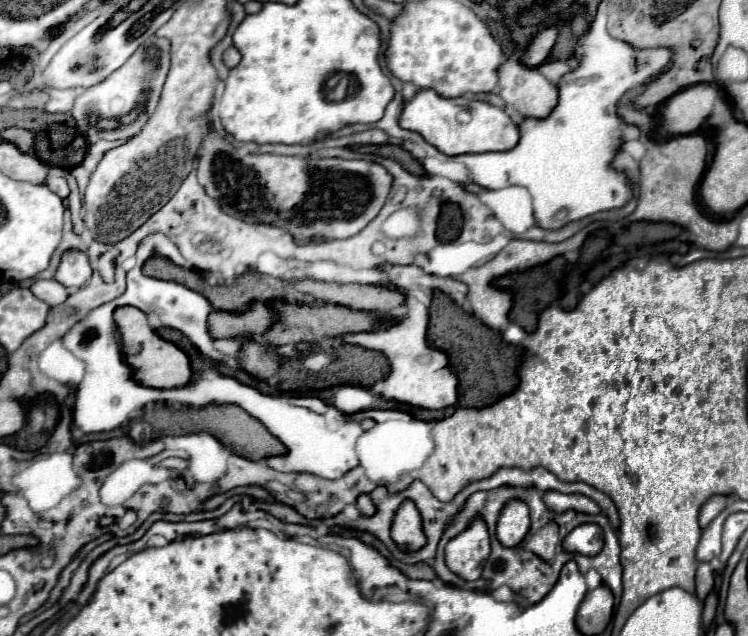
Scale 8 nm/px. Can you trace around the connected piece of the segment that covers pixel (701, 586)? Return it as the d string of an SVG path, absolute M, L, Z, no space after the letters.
M701 562L697 566L697 598L705 600L705 596L713 590L713 570L709 562Z

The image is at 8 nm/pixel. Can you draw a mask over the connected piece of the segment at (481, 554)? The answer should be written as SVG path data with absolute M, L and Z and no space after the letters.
M483 518L473 522L449 540L445 548L445 562L451 572L463 580L477 580L489 558L489 532Z

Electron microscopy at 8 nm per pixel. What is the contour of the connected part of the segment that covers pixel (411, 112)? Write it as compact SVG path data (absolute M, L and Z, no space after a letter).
M417 90L411 100L403 104L399 126L421 134L429 144L447 156L473 154L473 152L503 152L519 142L519 128L511 116L497 106L471 98L441 98L433 90Z

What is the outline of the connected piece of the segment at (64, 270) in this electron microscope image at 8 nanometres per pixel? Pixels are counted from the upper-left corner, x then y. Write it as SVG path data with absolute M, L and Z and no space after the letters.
M65 250L57 266L55 280L67 288L79 288L91 278L89 258L83 250Z

